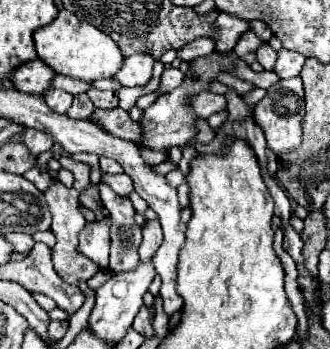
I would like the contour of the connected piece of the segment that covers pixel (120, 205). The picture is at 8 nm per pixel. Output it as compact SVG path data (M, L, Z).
M100 184L100 194L104 206L110 216L110 236L112 236L112 250L110 250L110 270L112 272L126 272L138 266L138 246L142 238L134 238L134 214L130 198L118 196L106 184Z

